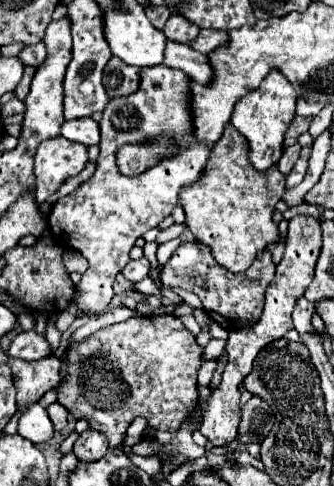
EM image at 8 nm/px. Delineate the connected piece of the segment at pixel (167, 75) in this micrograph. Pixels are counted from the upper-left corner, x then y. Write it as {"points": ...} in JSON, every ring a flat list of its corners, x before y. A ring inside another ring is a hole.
{"points":[[158,64,152,68,142,68,138,92,134,92,134,96,122,96,122,98,110,100,104,110,104,116,100,120,102,140,100,140,100,158,96,164,96,172,92,174,92,178,88,182,82,182,82,186,78,186,72,194,60,198,48,216,48,226,50,226,56,242,62,244,64,248,74,248,74,250,82,252,82,256,90,264,88,270,82,274,82,280,78,282,78,292,76,292,76,300,74,300,74,304,80,308,80,312,84,316,100,316,102,312,106,312,106,308,112,300,112,294,114,294,112,284,116,280,116,274,122,272,122,268,130,262,128,254,130,254,130,248,136,244,138,236,142,236,150,228,156,228,168,214,172,214,174,206,178,204,182,186,194,184,200,178,200,174,206,170,212,146,208,146,196,138,194,116,192,116,192,110,188,110,188,102,192,102,190,96,192,96,190,76,186,76,184,72,178,72,176,68,168,68,164,64],[162,136,170,138,170,142,178,148,178,154,168,156,166,160,160,160,156,168,150,168,134,178,122,176,122,172,118,172,116,152,120,146,146,144,146,142,154,142]]}

